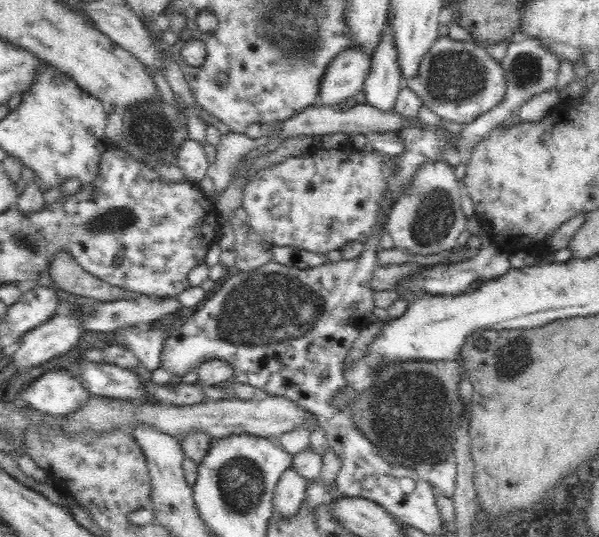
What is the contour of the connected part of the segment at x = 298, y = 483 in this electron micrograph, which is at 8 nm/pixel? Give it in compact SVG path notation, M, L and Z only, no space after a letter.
M294 464L287 466L277 478L272 498L274 510L280 514L295 514L305 500L308 483L309 480L299 474Z

